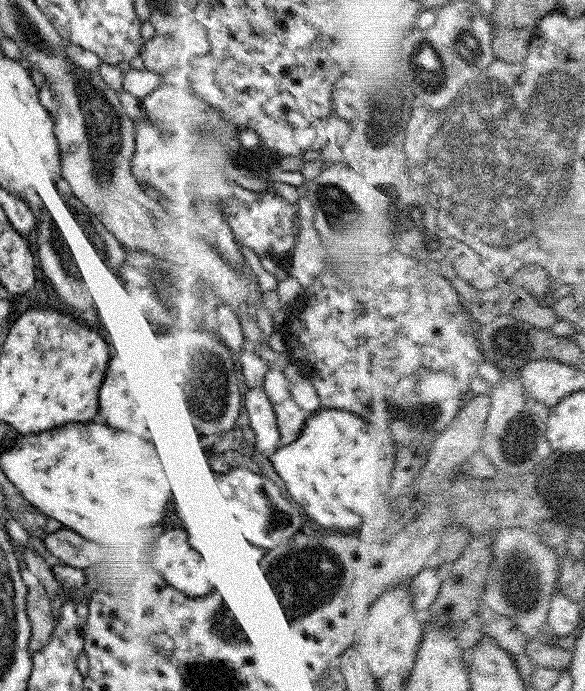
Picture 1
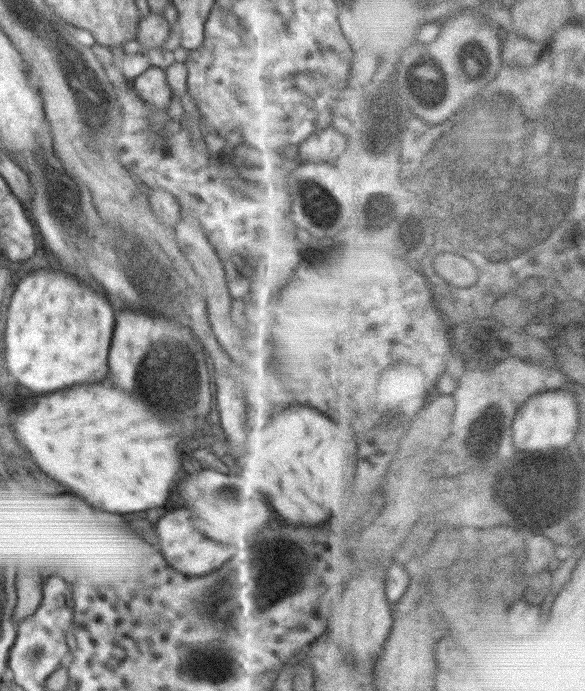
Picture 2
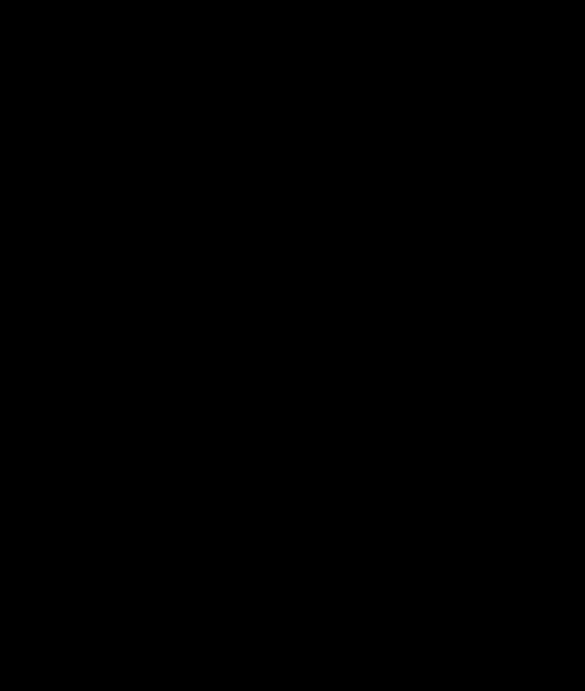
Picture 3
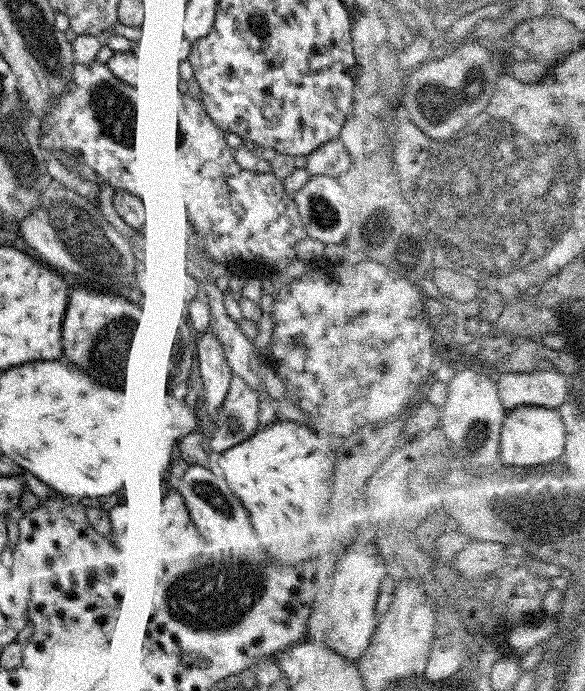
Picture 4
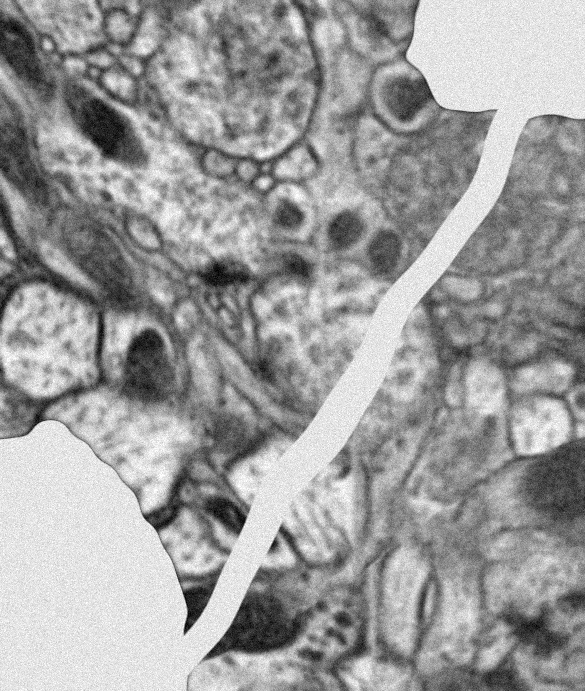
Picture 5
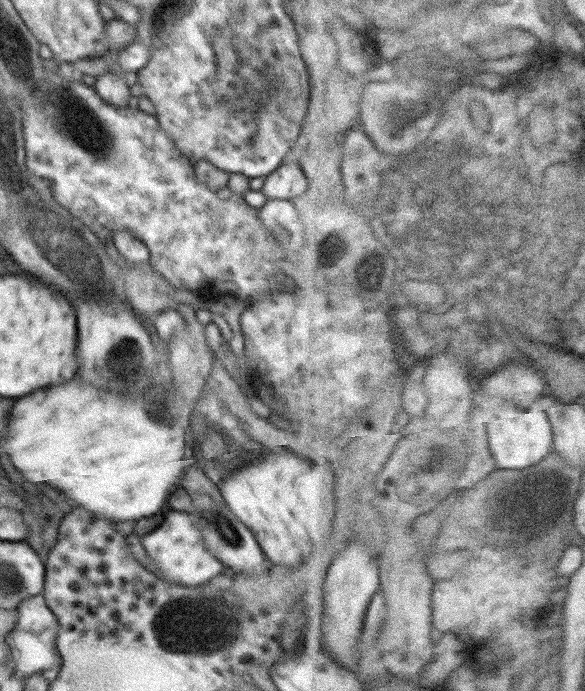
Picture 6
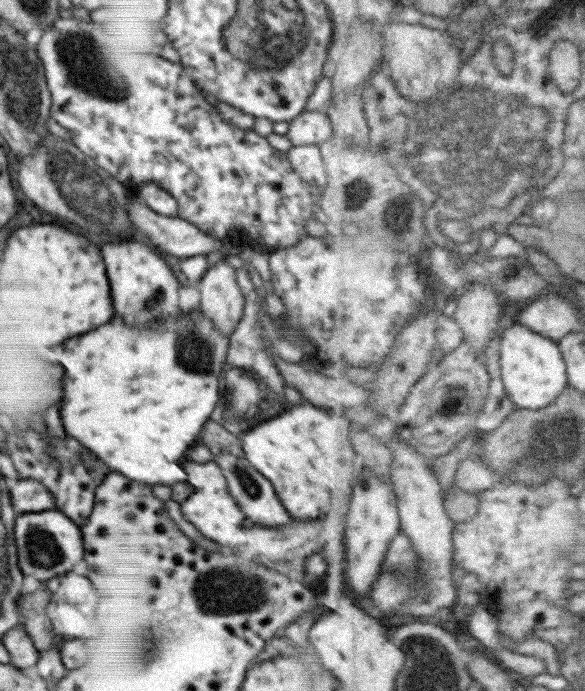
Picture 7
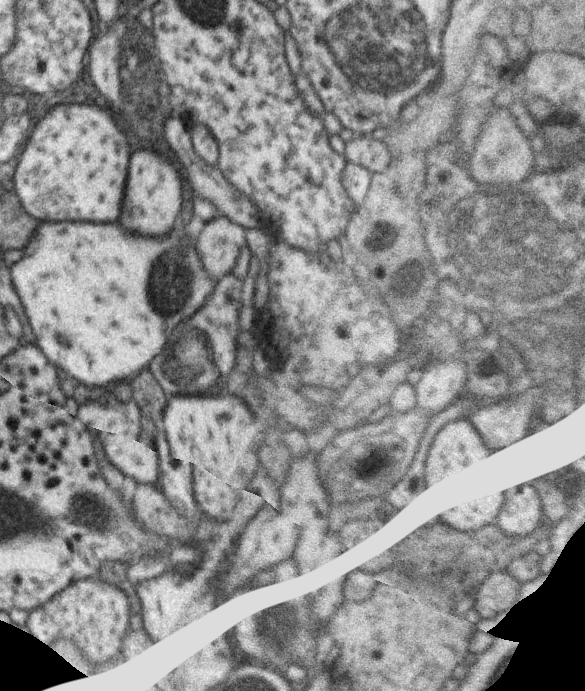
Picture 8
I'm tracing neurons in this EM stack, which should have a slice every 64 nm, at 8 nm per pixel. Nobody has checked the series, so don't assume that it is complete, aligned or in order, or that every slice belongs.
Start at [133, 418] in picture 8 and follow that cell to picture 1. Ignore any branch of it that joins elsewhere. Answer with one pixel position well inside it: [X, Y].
[183, 569]

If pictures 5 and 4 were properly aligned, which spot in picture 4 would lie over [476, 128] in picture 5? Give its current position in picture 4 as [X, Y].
[505, 142]

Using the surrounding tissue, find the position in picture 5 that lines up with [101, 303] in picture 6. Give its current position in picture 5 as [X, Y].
[121, 298]

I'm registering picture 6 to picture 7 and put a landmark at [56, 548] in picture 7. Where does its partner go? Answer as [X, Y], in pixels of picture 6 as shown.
[19, 578]

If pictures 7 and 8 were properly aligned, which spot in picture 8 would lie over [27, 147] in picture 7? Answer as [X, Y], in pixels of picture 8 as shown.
[115, 35]

